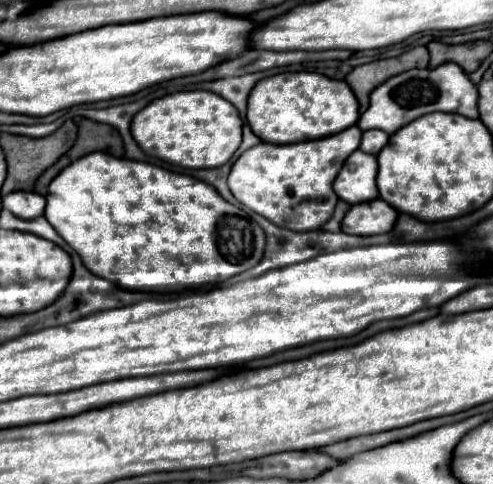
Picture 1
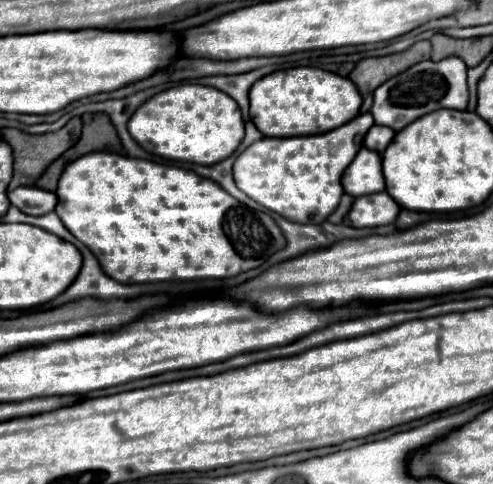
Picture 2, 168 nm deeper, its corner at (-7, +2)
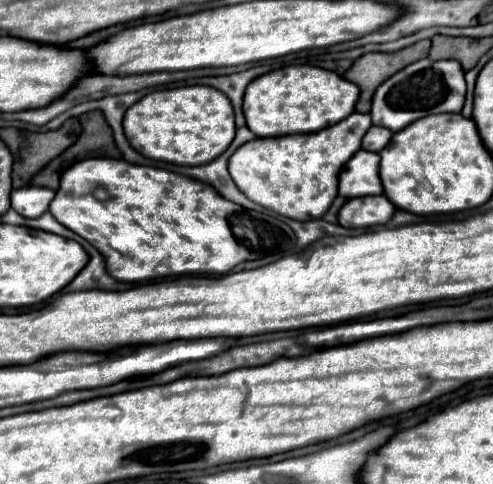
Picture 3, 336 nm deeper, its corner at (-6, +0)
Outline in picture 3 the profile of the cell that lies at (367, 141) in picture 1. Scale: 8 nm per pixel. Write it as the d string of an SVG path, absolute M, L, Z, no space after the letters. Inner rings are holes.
M371 127L369 131L367 131L367 135L363 137L363 149L365 151L375 151L375 153L379 153L389 141L391 141L391 131L387 129L387 127Z

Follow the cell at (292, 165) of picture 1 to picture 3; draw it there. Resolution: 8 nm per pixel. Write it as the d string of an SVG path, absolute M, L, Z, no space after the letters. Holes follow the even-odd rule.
M353 113L333 127L317 133L295 133L287 137L257 137L243 143L229 159L235 185L255 203L297 221L323 217L337 197L337 177L347 159L361 149L361 139L371 127L371 115Z

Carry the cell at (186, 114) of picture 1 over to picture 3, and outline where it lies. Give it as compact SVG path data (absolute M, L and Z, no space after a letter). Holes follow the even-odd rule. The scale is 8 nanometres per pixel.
M175 87L153 91L129 107L123 119L123 129L131 147L141 155L195 167L217 159L231 145L235 137L235 115L227 95L213 87Z

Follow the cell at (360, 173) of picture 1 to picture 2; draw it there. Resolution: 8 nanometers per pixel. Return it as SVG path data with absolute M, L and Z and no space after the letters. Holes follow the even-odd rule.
M362 147L354 157L352 165L344 171L342 187L352 197L362 197L364 193L380 193L384 191L384 175L382 175L382 157L380 153Z

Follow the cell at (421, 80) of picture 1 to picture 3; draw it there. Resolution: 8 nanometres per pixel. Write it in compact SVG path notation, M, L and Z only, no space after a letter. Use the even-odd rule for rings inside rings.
M421 59L403 67L377 87L373 95L371 117L373 125L383 125L391 131L401 131L409 123L433 113L459 113L463 101L465 101L465 79L459 63Z

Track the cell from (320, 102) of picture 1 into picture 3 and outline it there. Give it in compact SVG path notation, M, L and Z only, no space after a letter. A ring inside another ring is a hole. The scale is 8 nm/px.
M289 65L253 79L247 85L243 113L247 127L257 137L281 137L293 133L313 133L343 121L355 111L359 87L333 71L313 65Z

